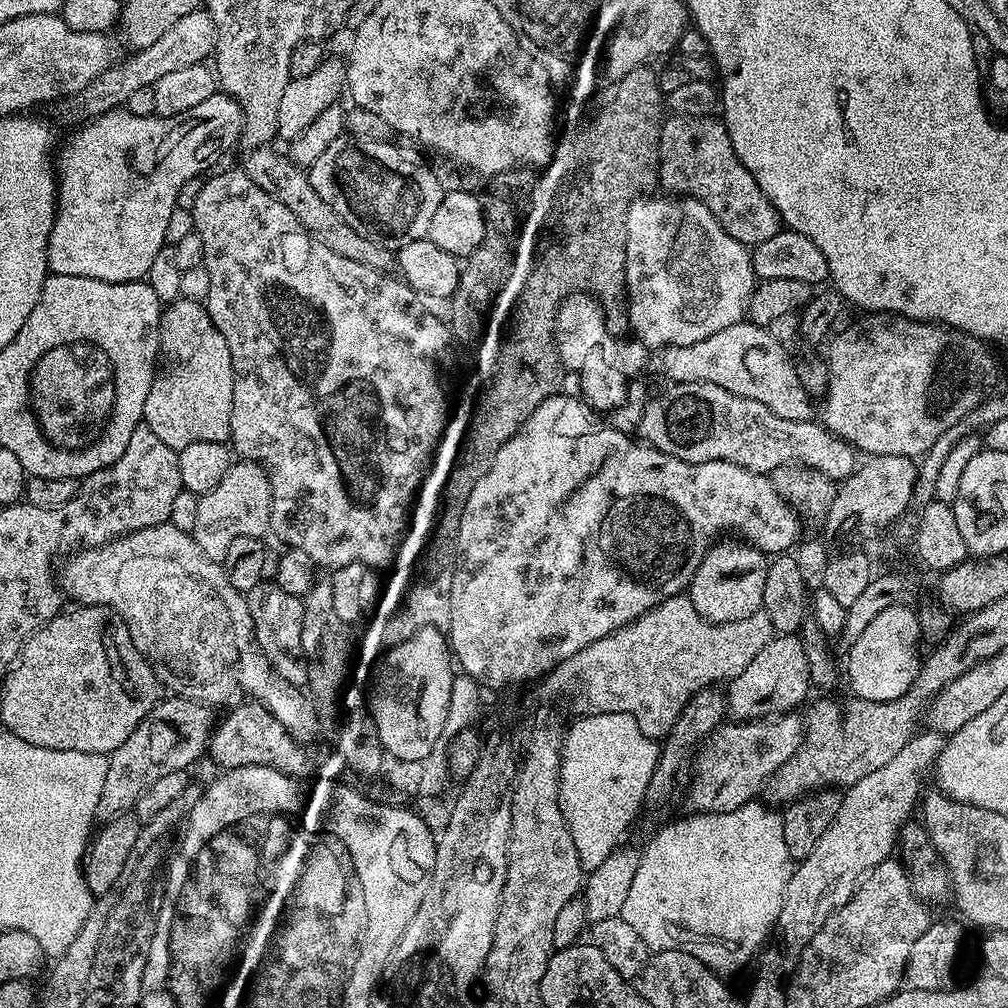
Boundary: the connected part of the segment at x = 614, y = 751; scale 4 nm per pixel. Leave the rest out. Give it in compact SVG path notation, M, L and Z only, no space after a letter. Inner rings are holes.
M625 712L581 716L571 722L573 724L564 732L564 749L560 755L560 805L570 826L574 846L578 846L580 864L591 870L602 866L612 851L621 847L624 831L631 826L640 807L645 807L648 783L660 757L661 745L642 734L642 730L638 730L638 722Z

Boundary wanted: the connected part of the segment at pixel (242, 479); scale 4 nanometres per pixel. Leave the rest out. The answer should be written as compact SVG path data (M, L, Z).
M240 460L233 463L230 470L226 470L226 478L214 486L214 490L203 493L198 502L198 519L194 521L192 537L196 539L196 545L206 554L206 558L211 560L224 561L226 550L230 550L230 542L234 538L246 538L247 536L263 537L272 527L270 522L270 510L272 509L272 491L268 475L264 473L262 465L255 460Z

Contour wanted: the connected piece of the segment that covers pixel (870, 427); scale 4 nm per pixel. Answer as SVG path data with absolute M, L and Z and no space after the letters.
M873 312L863 318L865 320L860 320L857 324L842 329L836 337L834 337L835 335L831 337L832 345L829 346L828 352L826 351L829 388L822 399L822 405L824 405L822 423L828 431L833 432L842 440L847 440L853 448L868 456L902 454L919 458L924 455L926 450L930 450L930 446L934 446L934 442L938 442L938 438L942 438L942 434L946 434L946 430L950 430L950 426L957 424L963 416L970 414L970 410L974 410L974 406L978 406L988 399L990 393L995 389L992 387L1000 380L1000 364L996 361L997 353L985 341L974 338L965 332L959 332L957 328L933 324L931 320L911 320L905 316L895 316L893 312Z

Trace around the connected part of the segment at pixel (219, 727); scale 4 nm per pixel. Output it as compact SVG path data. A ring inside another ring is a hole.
M245 699L243 702L229 707L224 717L215 721L212 734L208 738L206 749L207 759L217 764L217 769L245 768L246 766L266 766L270 770L278 770L284 776L293 778L319 777L322 780L333 782L345 775L346 765L344 759L335 750L329 751L329 756L320 756L311 752L307 743L295 740L270 714L270 710L262 707L257 700Z

